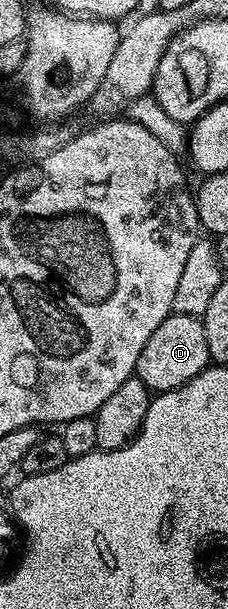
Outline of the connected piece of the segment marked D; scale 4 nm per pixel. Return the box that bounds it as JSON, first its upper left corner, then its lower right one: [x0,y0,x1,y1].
[134,312,211,392]

